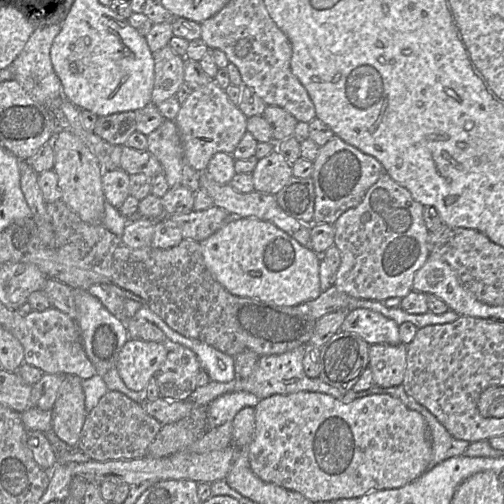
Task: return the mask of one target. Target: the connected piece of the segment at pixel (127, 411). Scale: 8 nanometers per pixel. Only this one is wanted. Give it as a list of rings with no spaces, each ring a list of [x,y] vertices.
[[[108,390],[87,414],[77,448],[95,461],[141,458],[146,456],[160,428],[161,423],[149,416],[141,404],[121,392]]]

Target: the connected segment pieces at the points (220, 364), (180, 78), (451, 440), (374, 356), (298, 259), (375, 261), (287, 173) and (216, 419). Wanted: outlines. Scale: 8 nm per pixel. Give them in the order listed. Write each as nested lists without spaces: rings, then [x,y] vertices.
[[[142,307],[133,316],[134,319],[144,319],[160,328],[170,345],[183,345],[192,350],[200,363],[201,369],[207,371],[210,381],[230,382],[235,379],[233,357],[197,339],[191,339],[170,328],[158,315],[148,307]]]
[[[166,45],[152,53],[154,59],[154,87],[151,103],[155,106],[174,97],[184,83],[184,58]]]
[[[420,405],[420,414],[424,417],[429,428],[431,467],[450,457],[463,455],[470,443],[466,440],[456,439],[450,435],[437,418],[427,410],[426,407]]]
[[[372,344],[369,364],[375,386],[390,388],[403,382],[406,370],[407,345]]]
[[[232,217],[219,230],[199,243],[204,262],[214,279],[235,296],[258,299],[276,306],[293,307],[315,300],[322,293],[320,255],[302,246],[270,222],[257,218]]]
[[[383,173],[363,200],[343,212],[333,224],[334,245],[341,256],[334,286],[354,298],[382,303],[387,298],[407,296],[413,290],[414,274],[430,253],[423,209],[408,189]]]
[[[275,149],[269,155],[259,159],[251,173],[254,191],[275,195],[292,177],[292,165]]]
[[[241,391],[226,393],[207,406],[208,429],[233,421],[235,415],[244,407],[255,407],[260,400],[252,393]]]

